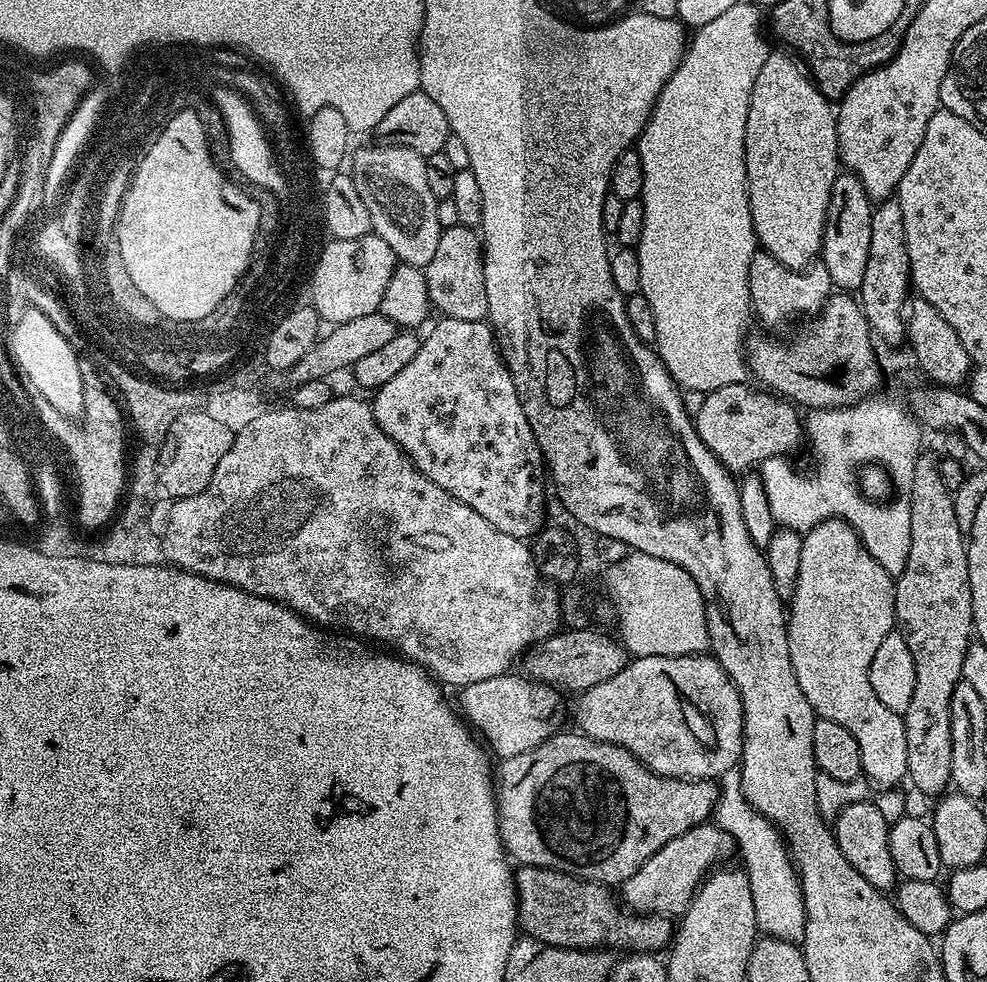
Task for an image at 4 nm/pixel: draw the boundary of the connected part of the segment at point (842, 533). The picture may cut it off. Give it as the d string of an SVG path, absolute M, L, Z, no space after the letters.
M827 520L818 522L818 526L811 528L809 532L803 533L804 541L802 542L802 558L798 565L798 582L794 586L794 594L786 608L786 623L788 625L788 645L790 646L790 666L794 666L794 678L798 678L798 686L802 694L806 694L806 702L815 710L817 717L830 722L838 722L845 730L850 730L854 742L858 742L858 750L862 754L862 776L869 785L875 786L880 790L892 790L896 784L905 783L908 775L908 766L906 764L906 730L904 729L903 715L894 710L886 710L874 694L874 686L870 686L868 675L870 674L870 661L874 659L874 653L878 650L878 645L882 643L882 638L890 634L896 628L896 582L893 576L886 574L878 562L866 550L864 543L858 538L858 534L844 520Z

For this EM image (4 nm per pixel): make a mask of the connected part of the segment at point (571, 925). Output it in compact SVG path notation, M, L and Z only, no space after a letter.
M527 866L517 867L514 879L519 927L523 935L525 932L533 936L537 945L597 950L611 946L613 949L625 948L623 951L628 954L656 954L661 951L659 948L667 949L673 939L674 924L669 917L633 914L622 907L611 887L595 884L593 880L579 880L552 868Z

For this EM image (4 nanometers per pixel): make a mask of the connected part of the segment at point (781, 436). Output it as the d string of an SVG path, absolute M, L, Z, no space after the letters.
M745 382L722 386L707 393L701 399L704 401L700 409L694 412L696 433L716 455L718 462L722 462L722 466L733 474L751 473L761 460L771 456L788 456L802 444L802 416L799 416L801 413L797 405L750 385Z

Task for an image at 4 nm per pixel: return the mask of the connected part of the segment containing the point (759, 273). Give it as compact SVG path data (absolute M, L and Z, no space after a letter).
M758 250L750 262L750 298L752 299L752 311L755 319L760 319L761 329L776 330L772 328L784 328L791 320L796 320L799 316L815 317L827 304L829 296L833 295L834 285L830 278L830 270L824 268L823 263L816 262L811 266L801 270L799 268L787 268L778 262L769 252Z

